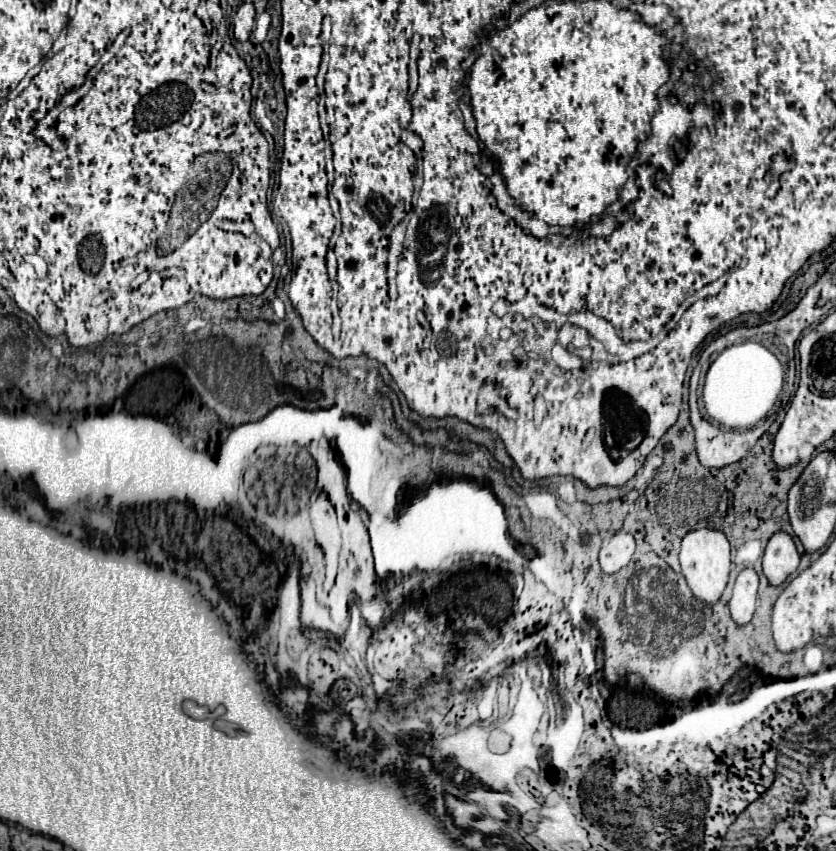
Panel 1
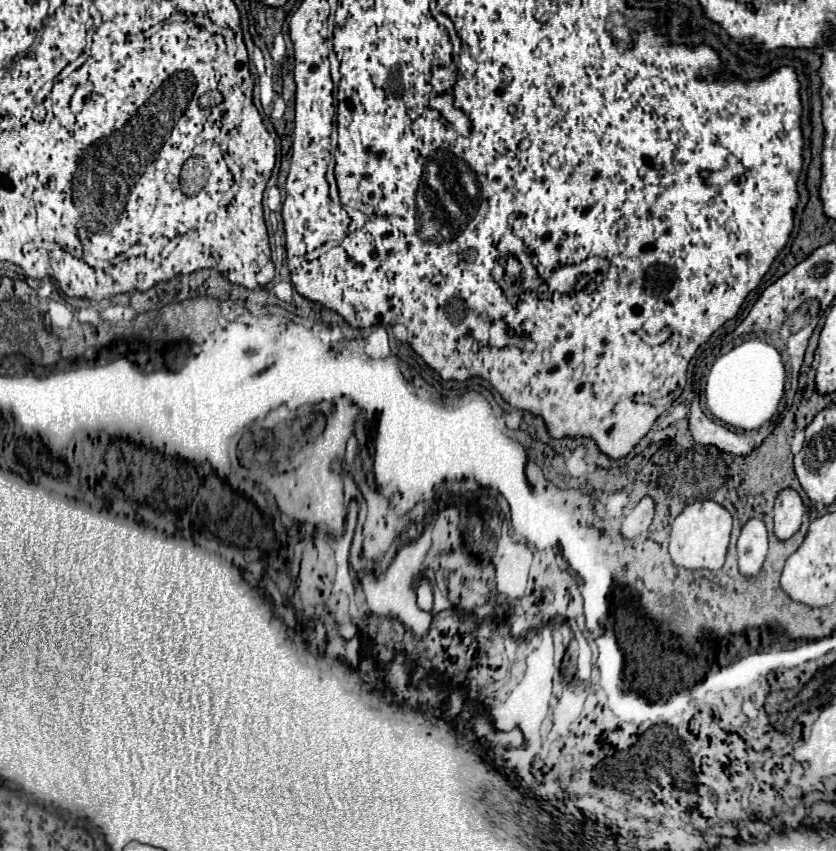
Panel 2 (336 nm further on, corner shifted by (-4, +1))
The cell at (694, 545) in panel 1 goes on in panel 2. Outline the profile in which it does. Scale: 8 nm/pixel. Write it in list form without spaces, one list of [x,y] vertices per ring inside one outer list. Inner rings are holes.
[[[714,500],[694,502],[688,504],[674,520],[672,532],[670,532],[670,556],[676,566],[682,568],[708,568],[718,570],[724,564],[724,556],[730,542],[730,530],[732,530],[732,516],[730,512],[720,506]]]

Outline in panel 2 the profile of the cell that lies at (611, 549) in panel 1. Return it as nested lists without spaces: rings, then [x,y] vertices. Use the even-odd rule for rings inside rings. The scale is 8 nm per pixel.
[[[644,496],[636,508],[624,518],[622,522],[622,536],[624,538],[634,538],[642,532],[648,530],[650,522],[654,518],[654,500],[650,496]]]

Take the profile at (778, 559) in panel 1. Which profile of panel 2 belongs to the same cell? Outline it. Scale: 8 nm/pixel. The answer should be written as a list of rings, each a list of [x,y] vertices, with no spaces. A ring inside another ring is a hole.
[[[784,488],[776,496],[774,506],[774,534],[780,540],[788,540],[802,524],[804,502],[794,488]]]

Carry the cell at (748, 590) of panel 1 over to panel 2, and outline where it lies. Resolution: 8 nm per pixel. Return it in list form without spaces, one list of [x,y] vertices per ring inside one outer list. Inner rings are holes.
[[[750,518],[738,538],[738,566],[744,576],[754,576],[766,558],[768,532],[762,518]]]

